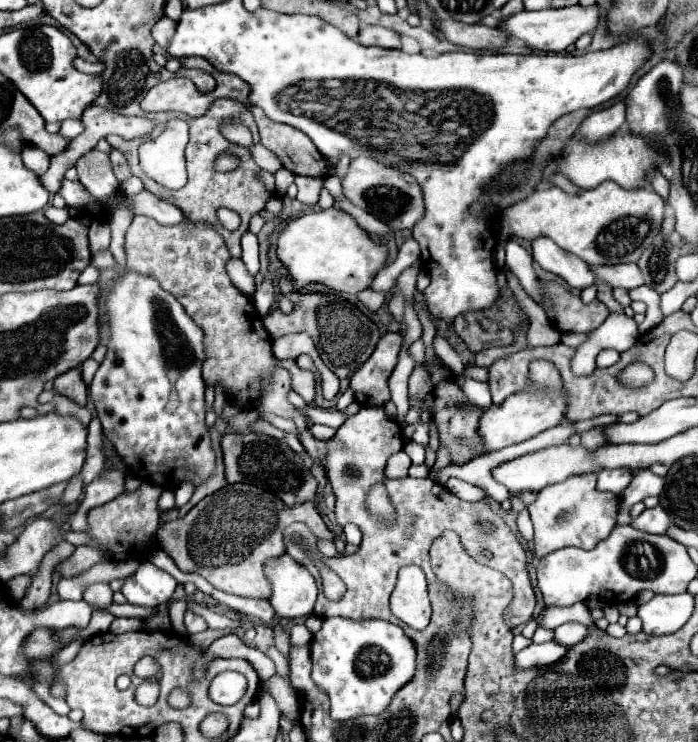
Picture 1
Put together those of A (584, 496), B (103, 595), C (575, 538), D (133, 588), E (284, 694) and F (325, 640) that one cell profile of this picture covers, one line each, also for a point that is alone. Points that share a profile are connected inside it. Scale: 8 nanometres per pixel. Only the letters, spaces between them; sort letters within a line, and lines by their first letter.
A C
B
D
E
F

